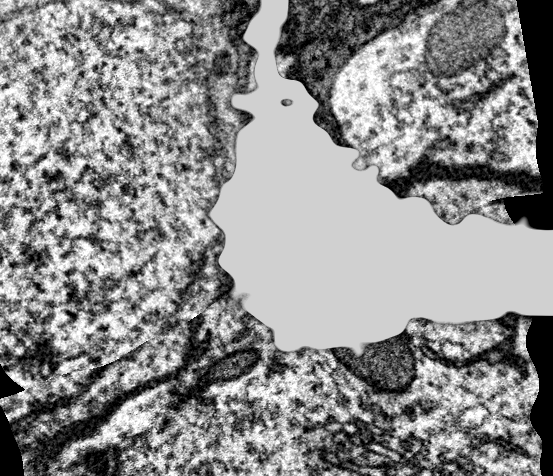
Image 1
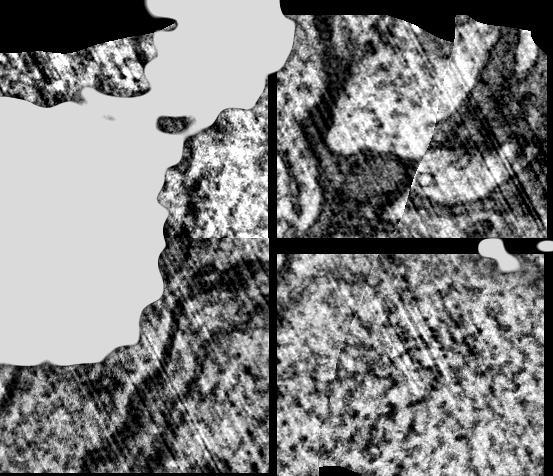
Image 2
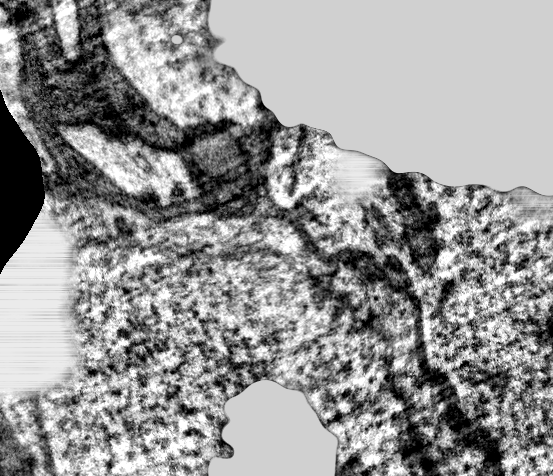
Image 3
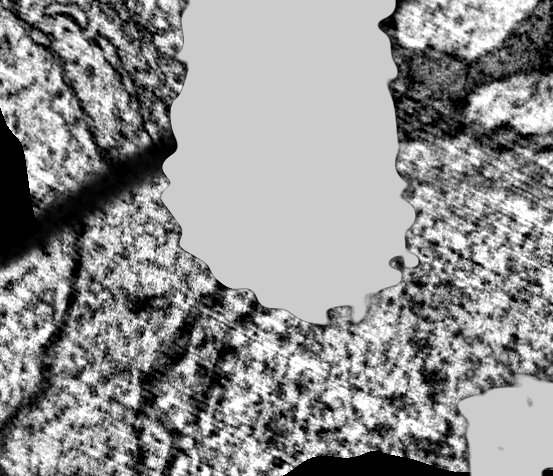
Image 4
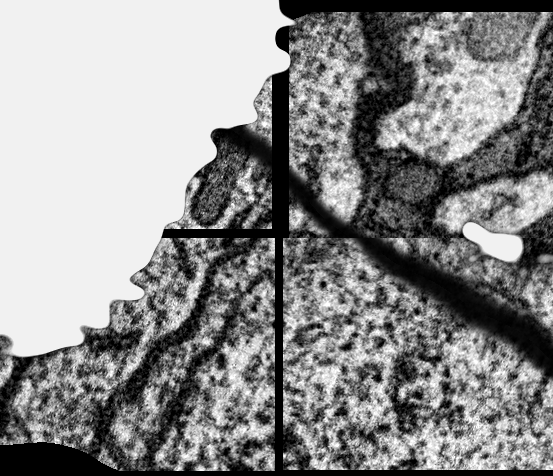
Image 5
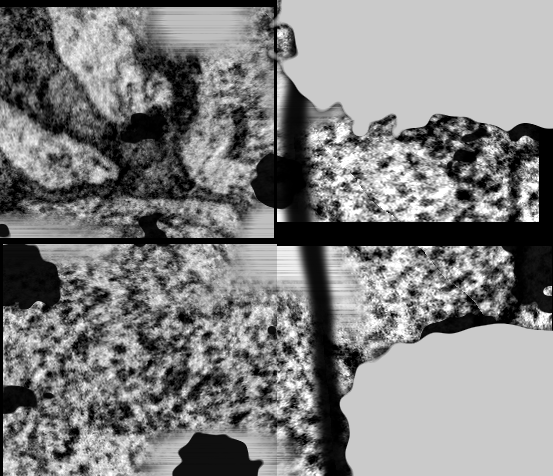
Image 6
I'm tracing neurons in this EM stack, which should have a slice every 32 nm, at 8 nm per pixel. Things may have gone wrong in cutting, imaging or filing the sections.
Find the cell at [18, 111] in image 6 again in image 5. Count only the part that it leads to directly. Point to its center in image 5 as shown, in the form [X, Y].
[498, 213]

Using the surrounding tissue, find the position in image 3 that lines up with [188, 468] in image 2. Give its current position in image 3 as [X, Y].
[382, 469]

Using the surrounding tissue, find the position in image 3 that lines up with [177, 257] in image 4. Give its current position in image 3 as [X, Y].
[462, 338]

